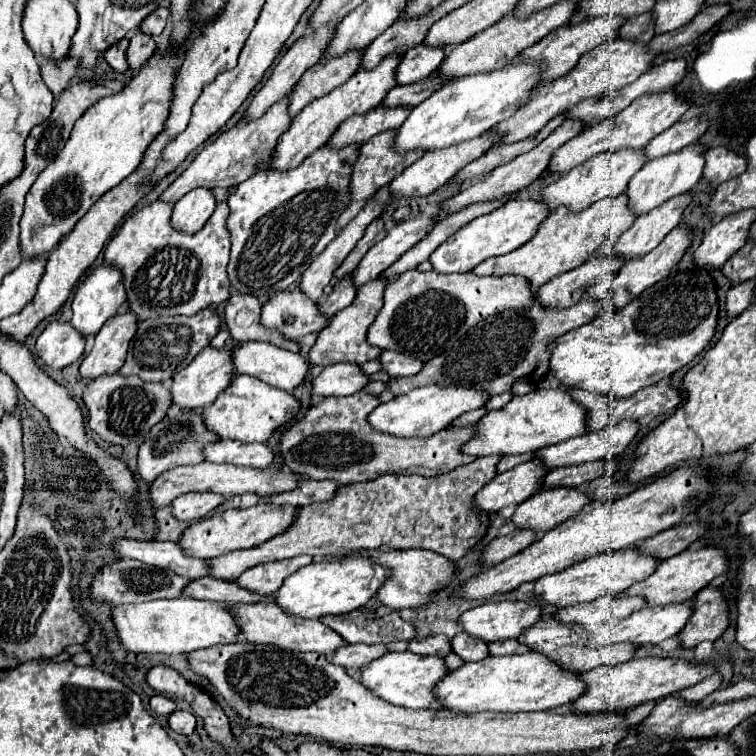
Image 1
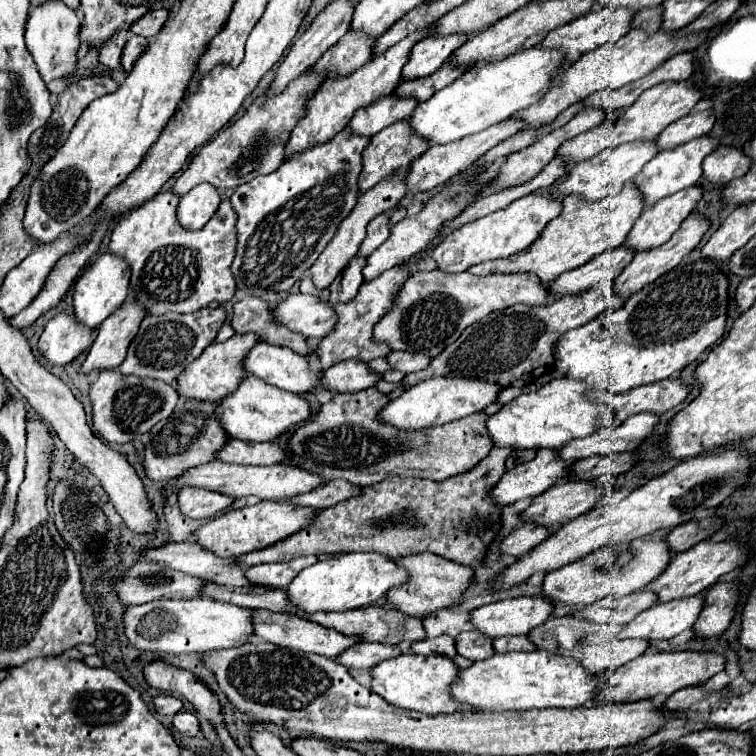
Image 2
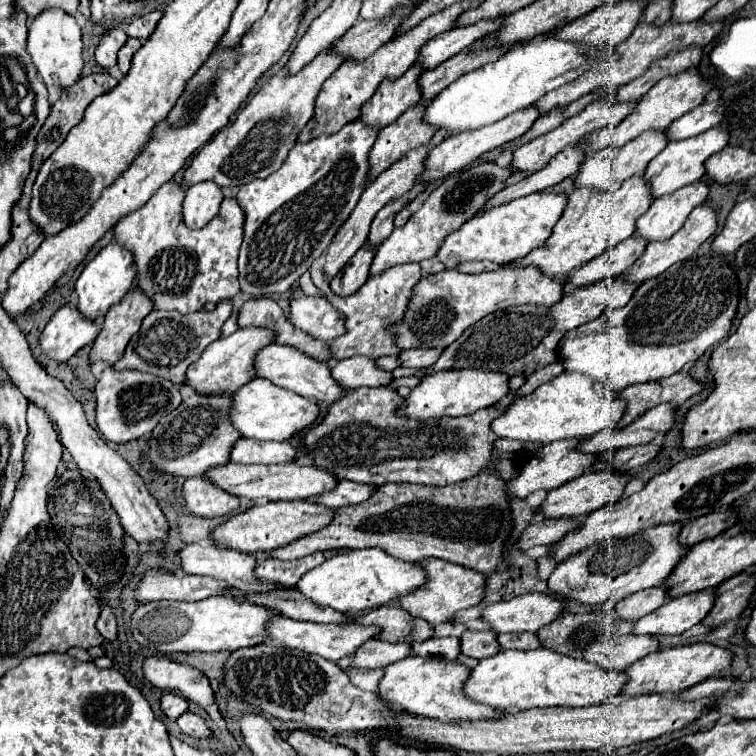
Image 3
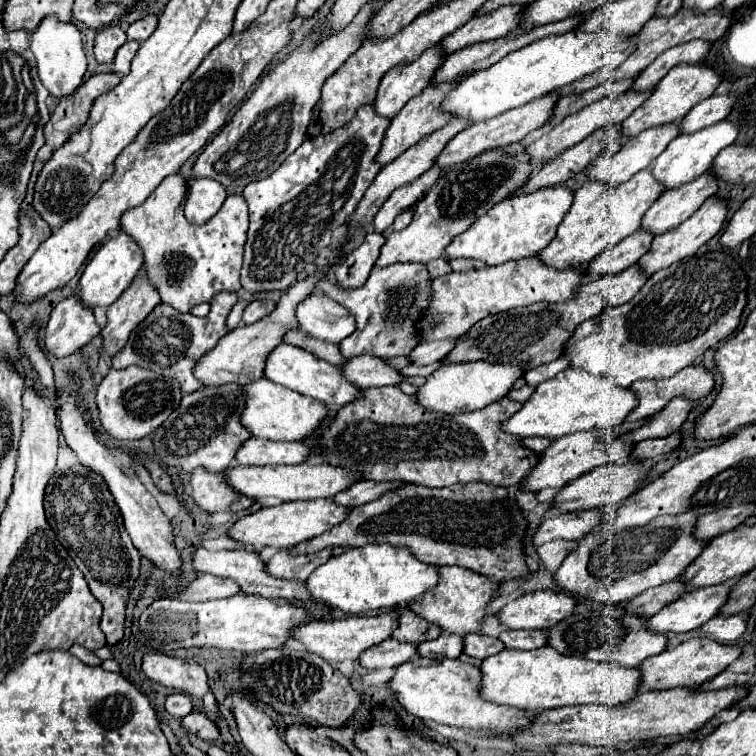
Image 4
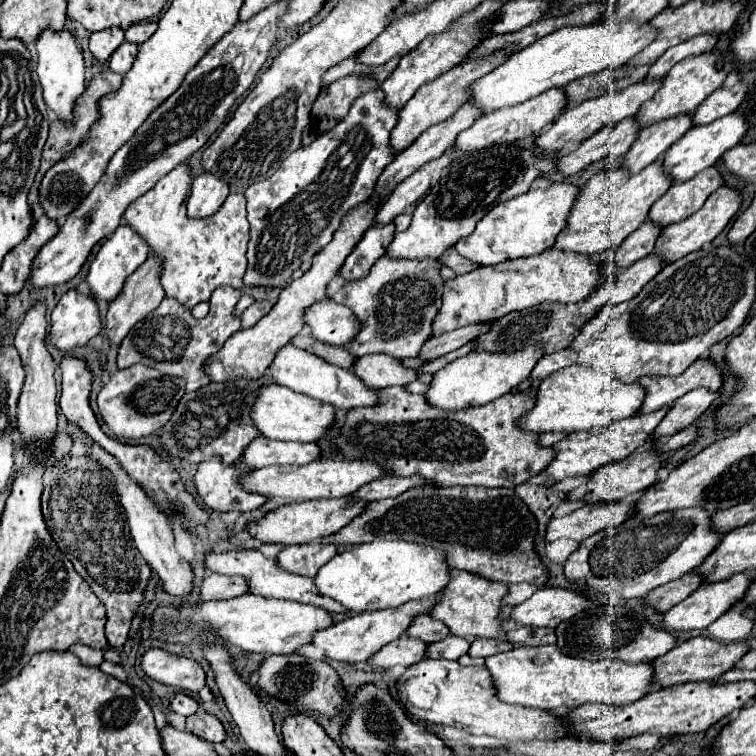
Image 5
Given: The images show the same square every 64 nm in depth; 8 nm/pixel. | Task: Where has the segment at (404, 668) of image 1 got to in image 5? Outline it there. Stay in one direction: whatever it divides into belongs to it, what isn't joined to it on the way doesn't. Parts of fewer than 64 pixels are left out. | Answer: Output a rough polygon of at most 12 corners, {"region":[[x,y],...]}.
{"region":[[422,658],[398,678],[412,716],[476,736],[558,740],[546,710],[496,700],[484,666]]}

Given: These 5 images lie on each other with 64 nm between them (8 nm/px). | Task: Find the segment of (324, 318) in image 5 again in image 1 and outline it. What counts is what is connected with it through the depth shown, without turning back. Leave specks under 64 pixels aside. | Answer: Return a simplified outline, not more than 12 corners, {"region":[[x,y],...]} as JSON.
{"region":[[300,290],[264,302],[260,324],[300,340],[328,320]]}

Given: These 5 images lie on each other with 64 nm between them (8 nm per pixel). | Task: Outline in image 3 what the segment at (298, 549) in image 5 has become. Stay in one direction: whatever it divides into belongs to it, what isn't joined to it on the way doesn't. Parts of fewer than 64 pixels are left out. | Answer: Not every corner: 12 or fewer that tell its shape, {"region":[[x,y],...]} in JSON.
{"region":[[322,552],[292,560],[264,560],[254,574],[260,580],[292,588]]}

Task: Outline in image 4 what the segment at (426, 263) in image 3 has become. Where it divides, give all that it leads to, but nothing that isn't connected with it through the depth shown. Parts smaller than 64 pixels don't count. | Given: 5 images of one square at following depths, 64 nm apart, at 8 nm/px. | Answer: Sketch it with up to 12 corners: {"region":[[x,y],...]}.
{"region":[[442,257],[429,261],[426,266],[432,278],[452,272]]}

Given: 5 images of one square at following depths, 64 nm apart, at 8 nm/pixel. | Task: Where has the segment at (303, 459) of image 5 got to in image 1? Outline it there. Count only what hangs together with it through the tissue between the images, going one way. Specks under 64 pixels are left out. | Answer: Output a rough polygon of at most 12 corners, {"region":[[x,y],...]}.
{"region":[[216,440],[204,446],[206,462],[268,468],[266,444]]}

